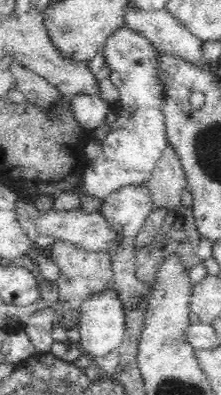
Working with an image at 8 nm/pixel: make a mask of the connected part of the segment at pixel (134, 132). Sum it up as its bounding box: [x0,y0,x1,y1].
[83,25,170,198]

